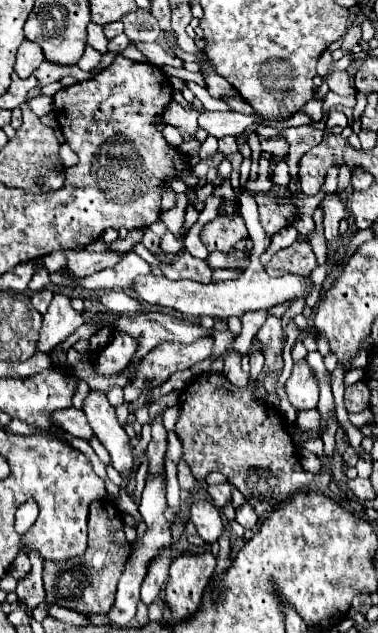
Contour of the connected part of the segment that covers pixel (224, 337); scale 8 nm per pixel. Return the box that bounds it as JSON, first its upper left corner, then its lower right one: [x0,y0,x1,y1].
[210,330,234,358]

